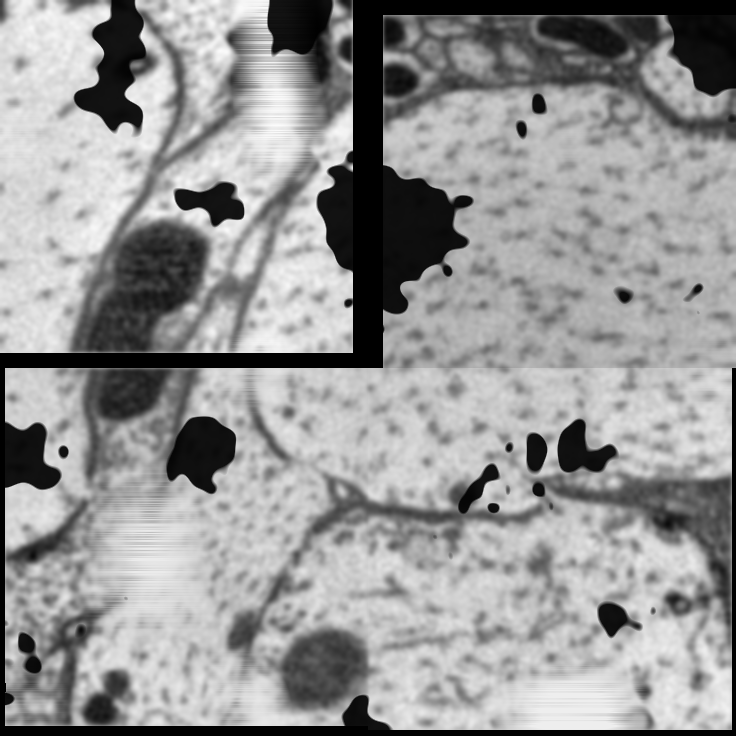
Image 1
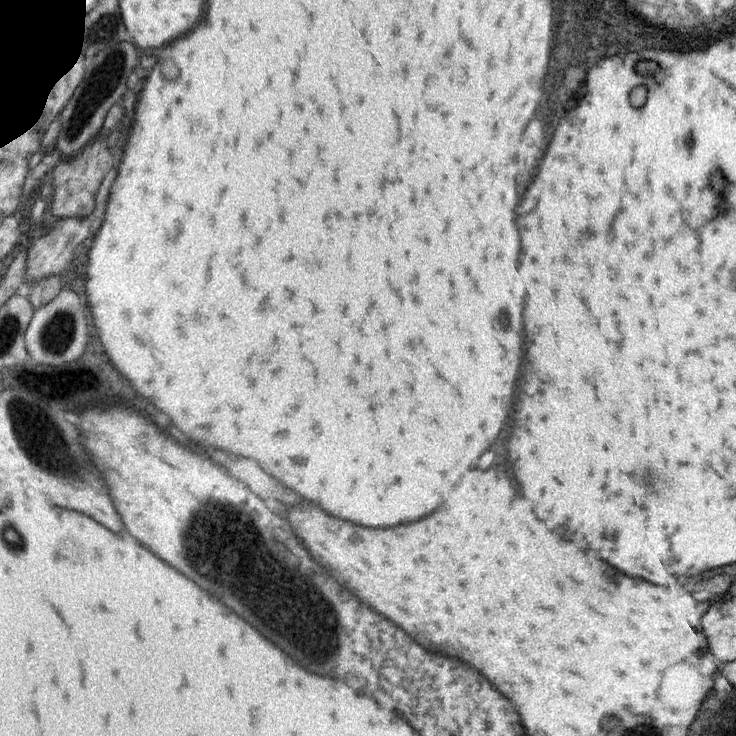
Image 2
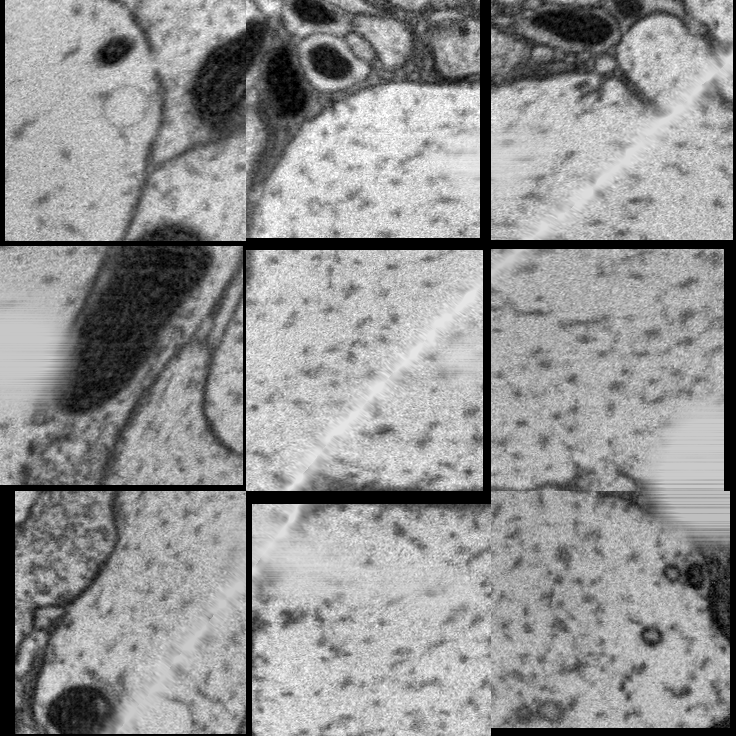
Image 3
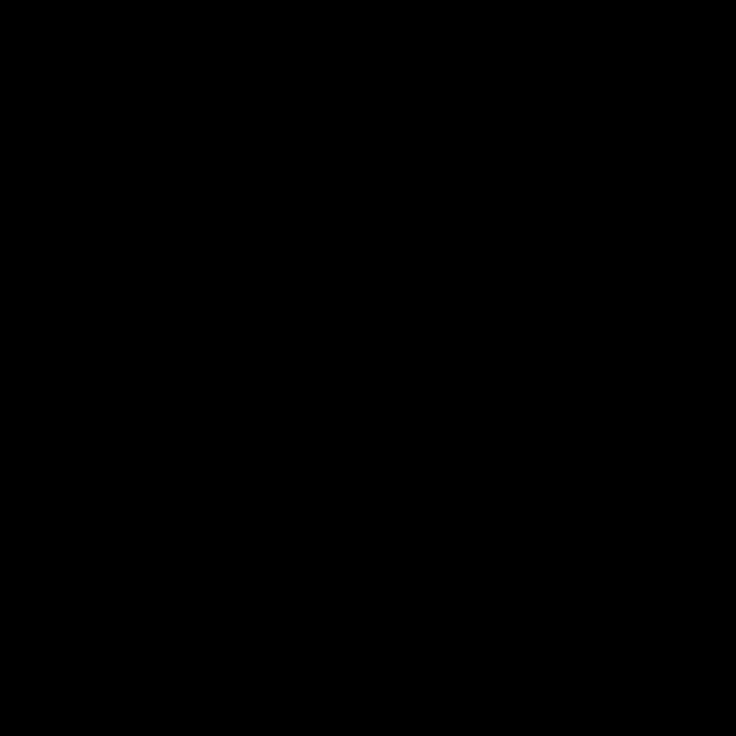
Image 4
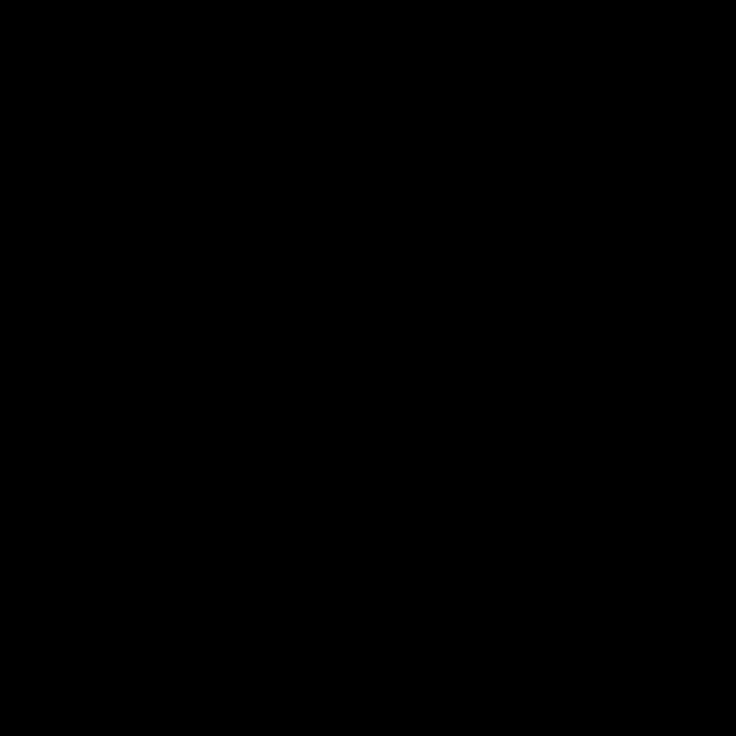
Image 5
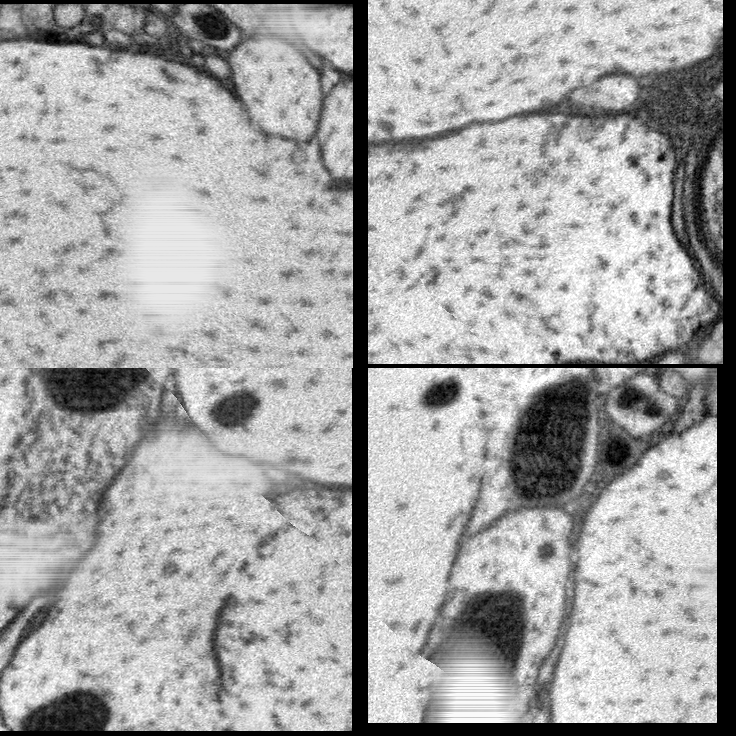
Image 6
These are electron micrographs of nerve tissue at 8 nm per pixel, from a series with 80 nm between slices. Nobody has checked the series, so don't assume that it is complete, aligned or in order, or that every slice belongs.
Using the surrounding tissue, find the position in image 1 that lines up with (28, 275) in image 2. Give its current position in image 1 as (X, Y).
(434, 34)

